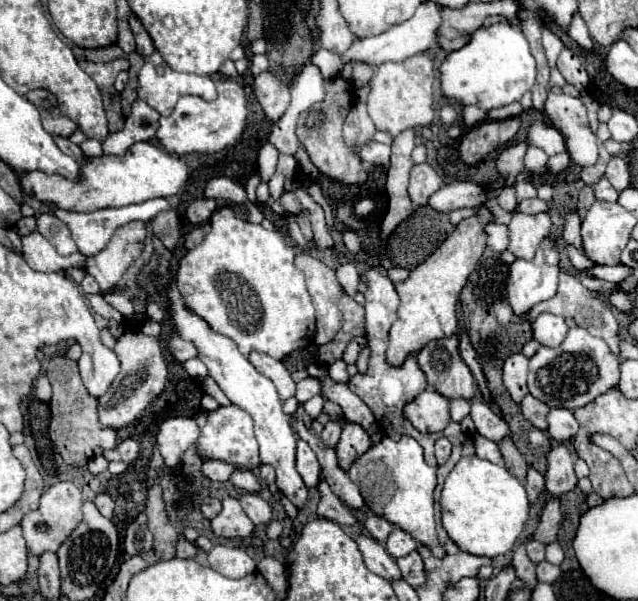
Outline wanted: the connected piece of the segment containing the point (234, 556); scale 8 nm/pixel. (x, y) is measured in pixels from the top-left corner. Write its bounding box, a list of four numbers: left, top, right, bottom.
[207,546,255,578]

